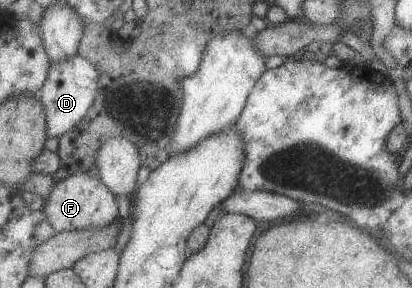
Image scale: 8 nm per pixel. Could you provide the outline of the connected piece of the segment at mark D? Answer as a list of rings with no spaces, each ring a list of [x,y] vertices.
[[[75,56],[67,62],[52,62],[48,81],[39,95],[48,118],[48,136],[61,139],[86,118],[97,100],[101,74],[97,66],[83,56]]]

